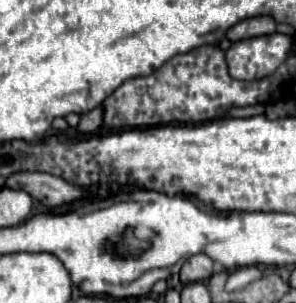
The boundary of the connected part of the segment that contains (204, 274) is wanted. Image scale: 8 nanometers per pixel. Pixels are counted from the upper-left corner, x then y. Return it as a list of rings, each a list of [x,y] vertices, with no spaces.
[[[191,255],[181,267],[181,283],[207,281],[213,275],[213,261],[207,255]]]

